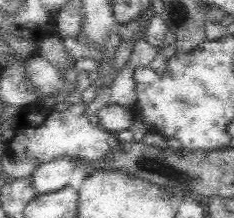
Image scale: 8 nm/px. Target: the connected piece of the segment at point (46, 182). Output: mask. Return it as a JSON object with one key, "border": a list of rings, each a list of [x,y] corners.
{"border":[[[59,158],[37,166],[27,179],[32,191],[37,197],[41,197],[66,187],[73,173],[73,160]]]}

